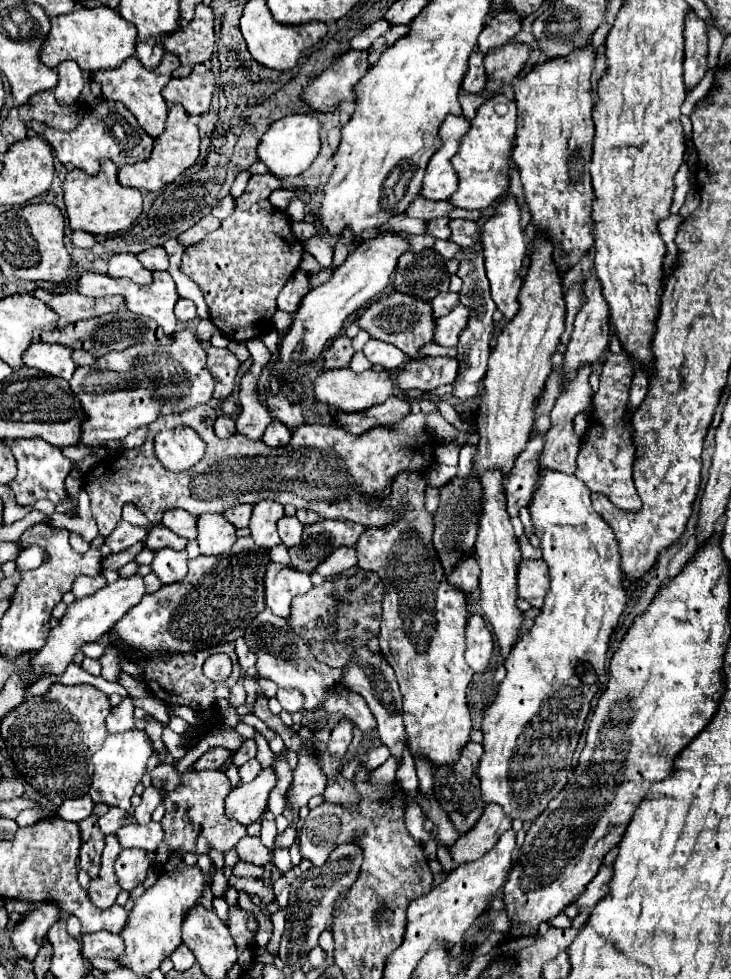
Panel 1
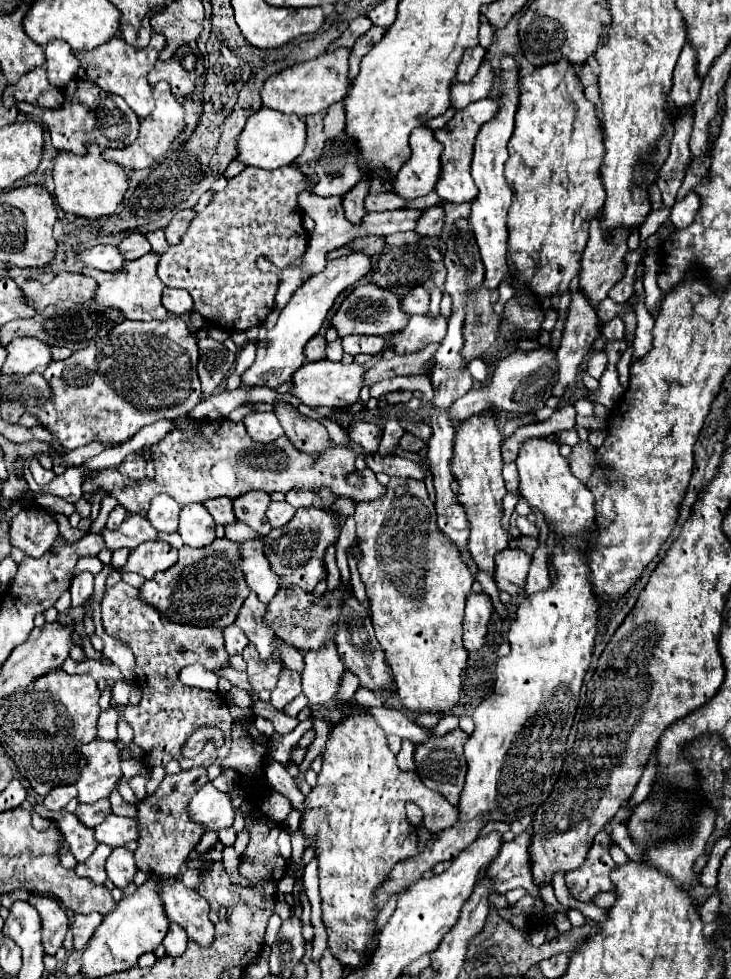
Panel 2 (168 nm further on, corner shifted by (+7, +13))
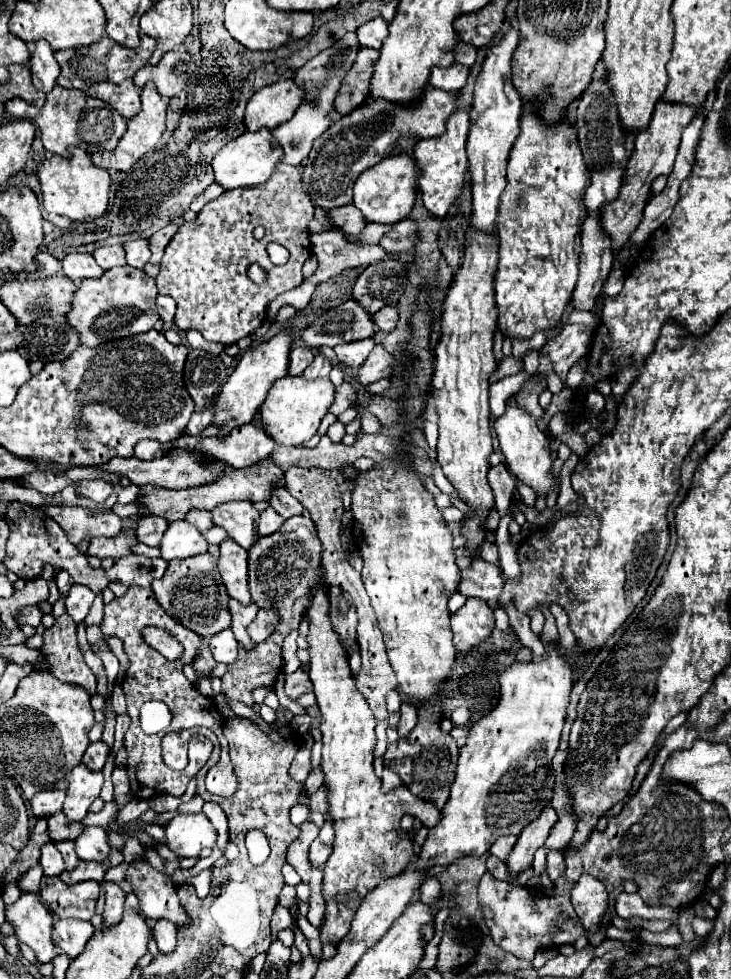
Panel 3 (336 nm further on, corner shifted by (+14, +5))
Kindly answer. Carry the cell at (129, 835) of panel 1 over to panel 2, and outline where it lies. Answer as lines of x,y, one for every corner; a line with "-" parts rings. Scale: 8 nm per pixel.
109,815
105,817
103,823
95,827
95,839
109,847
123,847
127,841
137,839
137,835
139,835
137,819
131,817

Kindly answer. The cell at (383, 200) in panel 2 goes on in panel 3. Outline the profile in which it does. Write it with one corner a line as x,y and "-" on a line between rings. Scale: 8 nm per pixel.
344,205
338,209
326,211
326,223
318,223
316,219
310,221
310,233
324,233
328,229
340,229
344,233
354,233
358,235
364,229
364,219
360,211
354,205

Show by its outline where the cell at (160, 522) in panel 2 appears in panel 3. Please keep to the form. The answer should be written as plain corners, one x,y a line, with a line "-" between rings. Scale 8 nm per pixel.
146,515
136,521
136,539
144,545
158,547
164,531
168,529
168,521
158,515

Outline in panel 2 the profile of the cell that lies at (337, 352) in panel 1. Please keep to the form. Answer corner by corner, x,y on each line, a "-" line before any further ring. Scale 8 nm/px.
315,335
315,337
307,343
307,347
305,347
305,357
307,357
307,361
323,359
323,357
325,357
325,347
327,347
325,335

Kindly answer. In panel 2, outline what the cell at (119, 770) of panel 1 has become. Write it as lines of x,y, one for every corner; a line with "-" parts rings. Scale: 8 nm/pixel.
93,739
81,747
87,757
87,767
77,779
79,801
95,803
111,795
121,779
121,755
117,741

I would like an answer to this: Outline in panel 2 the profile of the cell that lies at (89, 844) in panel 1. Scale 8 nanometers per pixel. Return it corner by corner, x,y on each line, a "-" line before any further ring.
59,811
51,813
51,817
57,821
61,833
65,835
65,841
69,845
69,851
77,861
85,861
97,847
97,841
93,839
93,829
85,827
73,813

